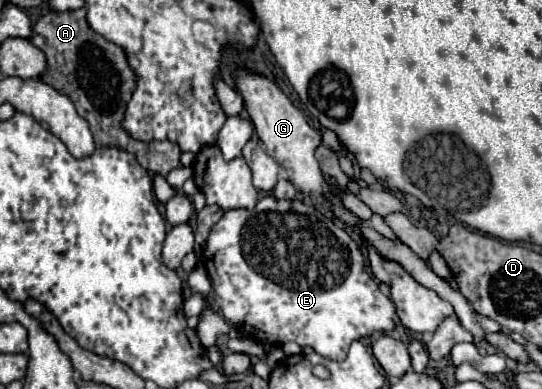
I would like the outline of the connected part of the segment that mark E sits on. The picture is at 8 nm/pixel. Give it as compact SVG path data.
M265 195L251 211L225 211L209 233L203 257L213 287L213 299L223 317L235 325L241 335L259 343L283 345L295 341L327 359L343 361L353 341L379 331L393 331L397 325L397 307L381 293L375 277L369 273L359 243L331 217L299 199L287 201Z

